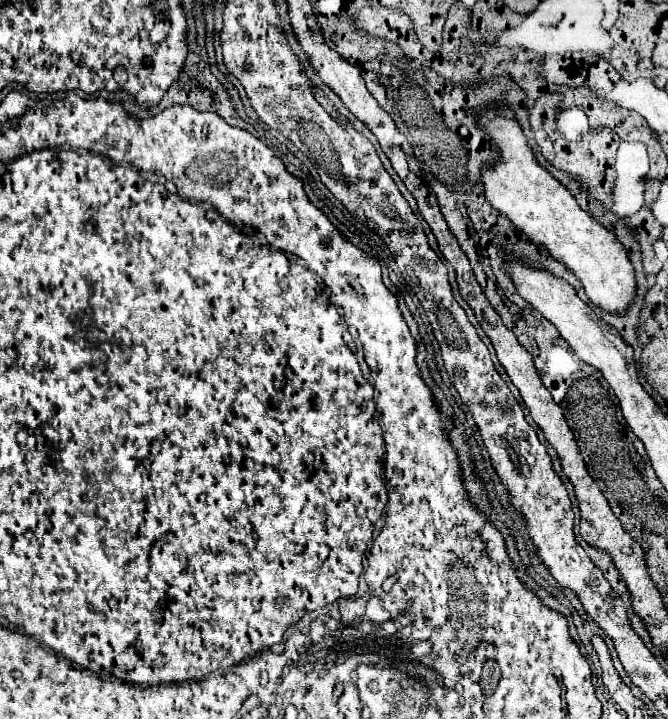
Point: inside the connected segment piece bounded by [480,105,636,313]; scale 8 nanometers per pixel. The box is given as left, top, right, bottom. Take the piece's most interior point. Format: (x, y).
(540, 206)

